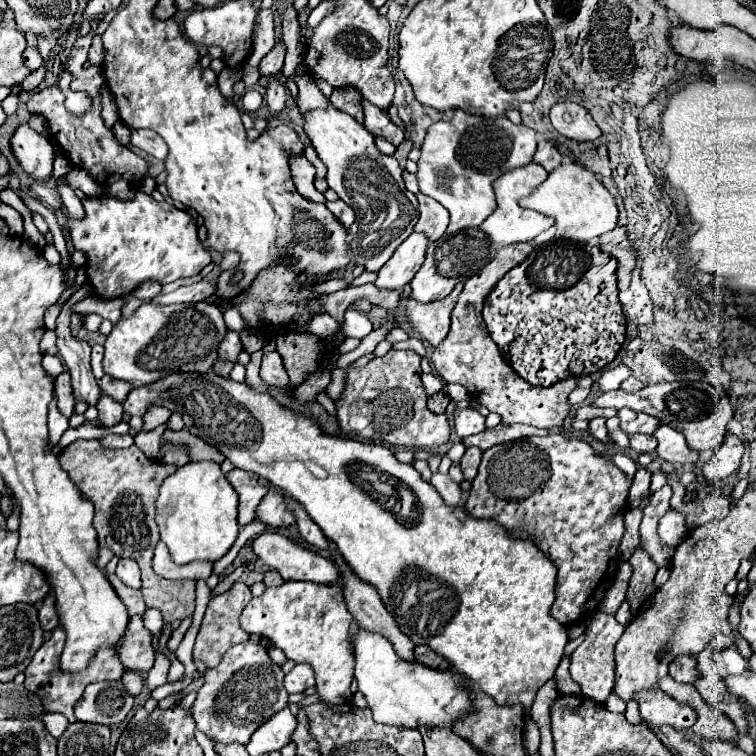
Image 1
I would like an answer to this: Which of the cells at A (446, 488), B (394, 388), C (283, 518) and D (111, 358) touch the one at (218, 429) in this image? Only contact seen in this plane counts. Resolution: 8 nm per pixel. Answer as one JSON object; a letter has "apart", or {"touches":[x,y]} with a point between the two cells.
{"A":{"touches":[440,496]},"B":{"touches":[369,442]},"C":{"touches":[279,489]},"D":{"touches":[176,372]}}

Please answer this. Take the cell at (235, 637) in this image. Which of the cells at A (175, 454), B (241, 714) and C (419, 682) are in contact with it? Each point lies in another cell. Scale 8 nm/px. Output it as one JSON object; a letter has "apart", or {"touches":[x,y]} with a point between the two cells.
{"A":"apart","B":{"touches":[226,651]},"C":"apart"}

